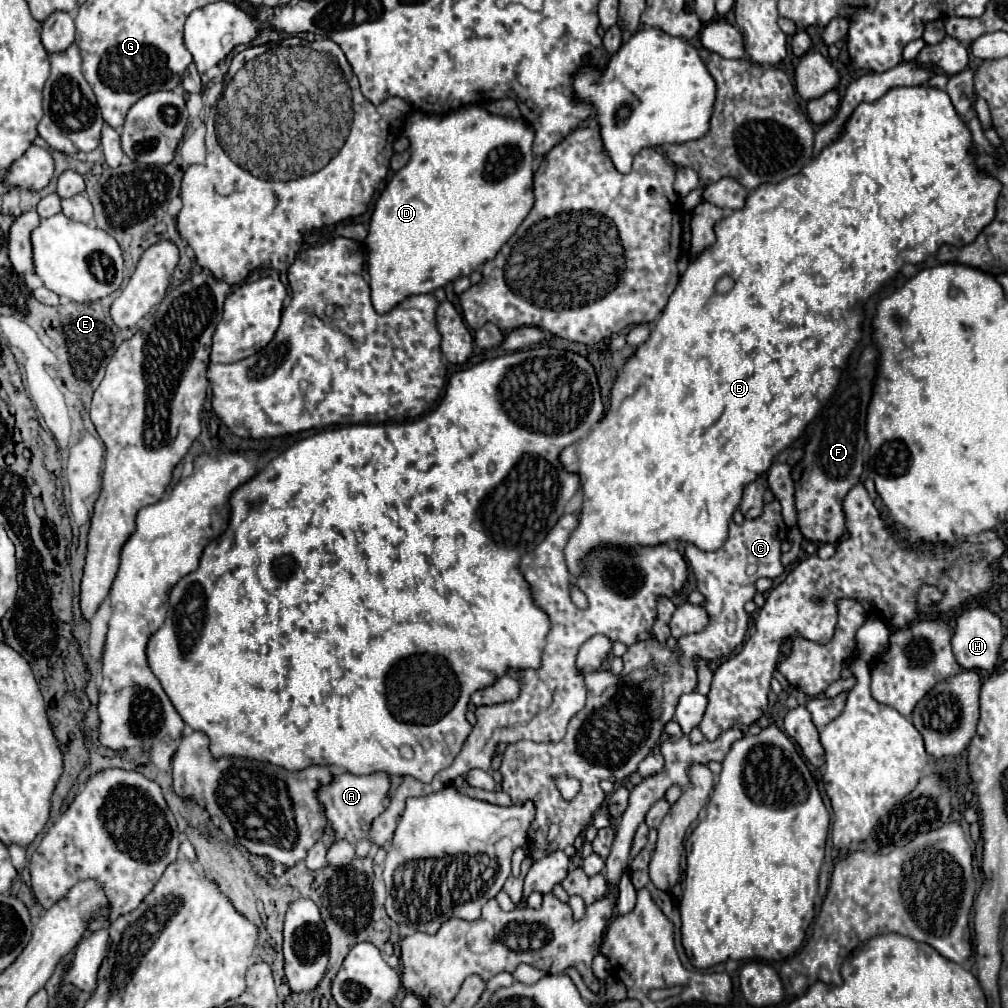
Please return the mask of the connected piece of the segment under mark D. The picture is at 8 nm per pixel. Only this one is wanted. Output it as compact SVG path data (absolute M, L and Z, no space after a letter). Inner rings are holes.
M477 104L463 106L457 112L445 115L428 115L415 112L405 122L405 136L409 138L411 160L409 160L409 164L405 168L401 168L391 178L391 182L385 188L385 192L381 192L379 200L375 202L375 210L373 210L371 224L369 224L369 234L367 234L367 246L369 246L369 262L367 264L369 264L371 302L373 308L377 312L381 312L381 314L389 312L401 300L405 300L405 298L409 298L413 294L433 292L435 288L441 288L441 286L445 286L449 282L455 282L461 276L469 276L481 264L493 260L493 256L497 256L501 246L509 240L509 236L513 236L513 232L519 228L519 224L525 220L525 216L531 212L531 208L535 204L535 196L533 196L533 168L531 168L531 164L533 164L531 144L533 144L535 132L523 118L515 120L515 118L497 116L497 114L487 112L483 106L477 106Z

